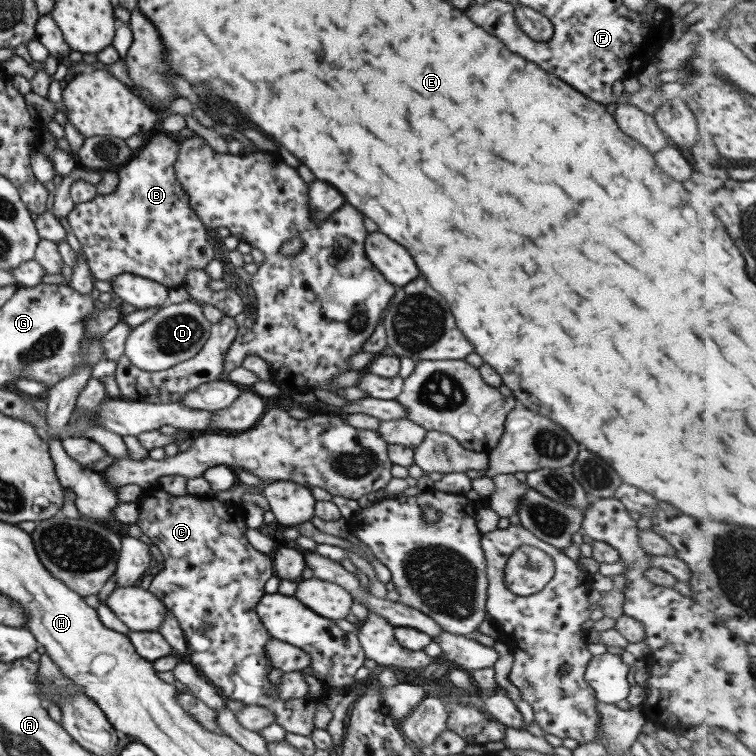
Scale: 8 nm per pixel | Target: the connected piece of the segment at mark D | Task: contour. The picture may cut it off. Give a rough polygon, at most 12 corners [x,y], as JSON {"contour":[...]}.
{"contour":[[192,299],[133,328],[126,358],[158,372],[206,344],[211,322]]}

